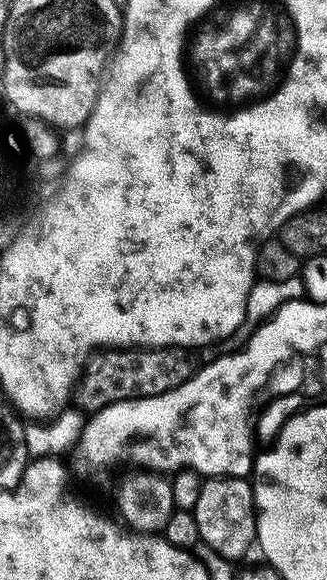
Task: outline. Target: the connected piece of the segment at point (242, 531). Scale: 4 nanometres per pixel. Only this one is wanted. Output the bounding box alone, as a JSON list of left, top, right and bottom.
[193,476,258,558]

